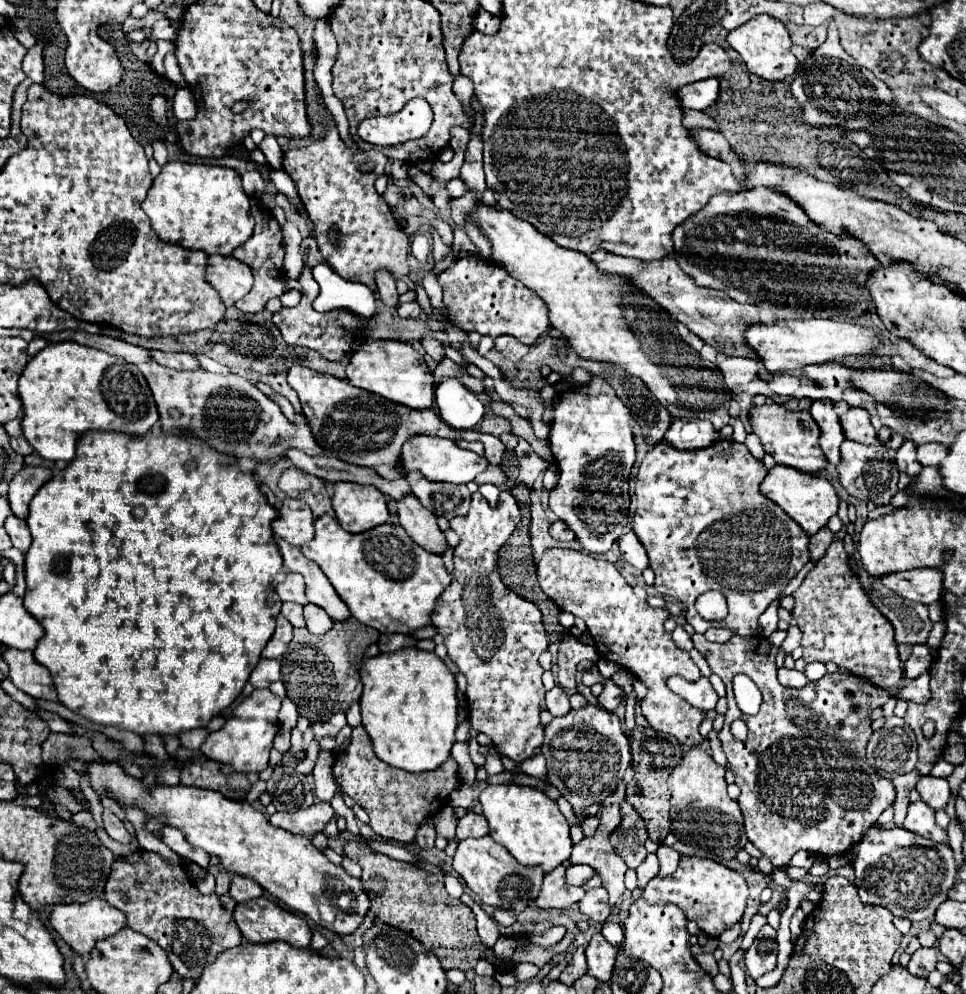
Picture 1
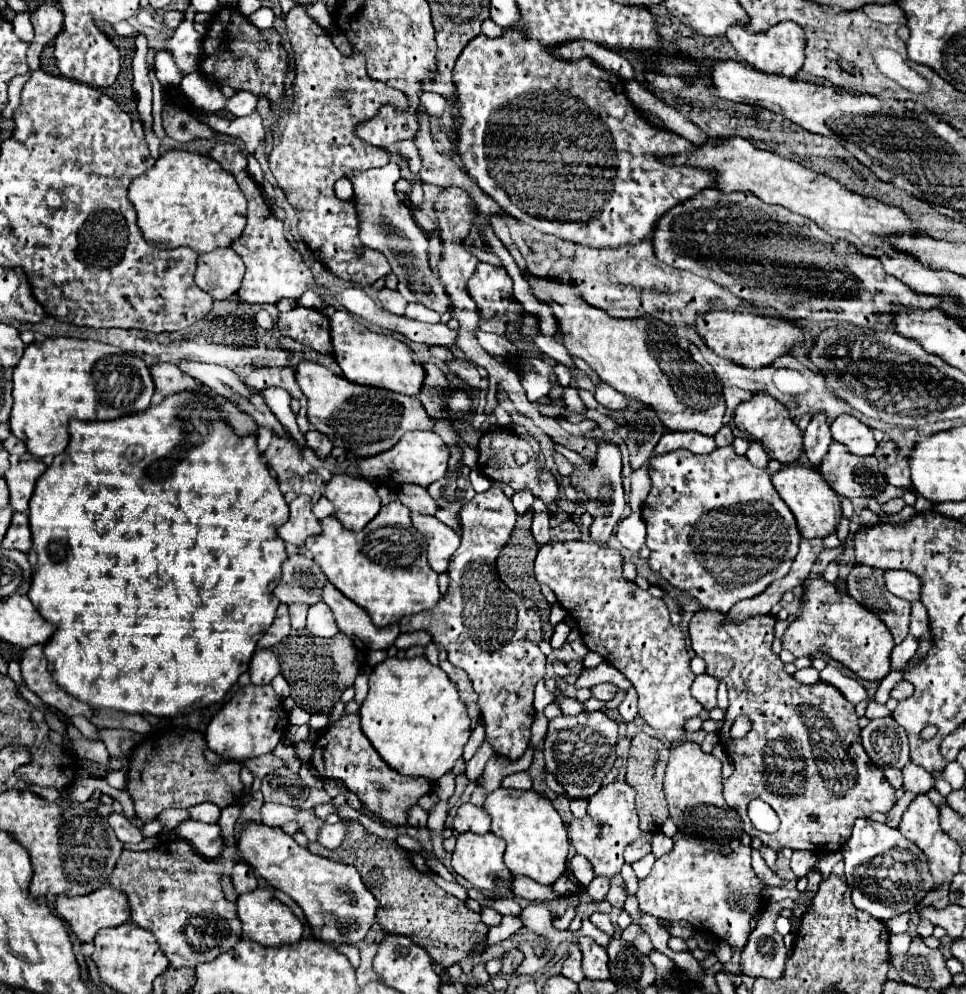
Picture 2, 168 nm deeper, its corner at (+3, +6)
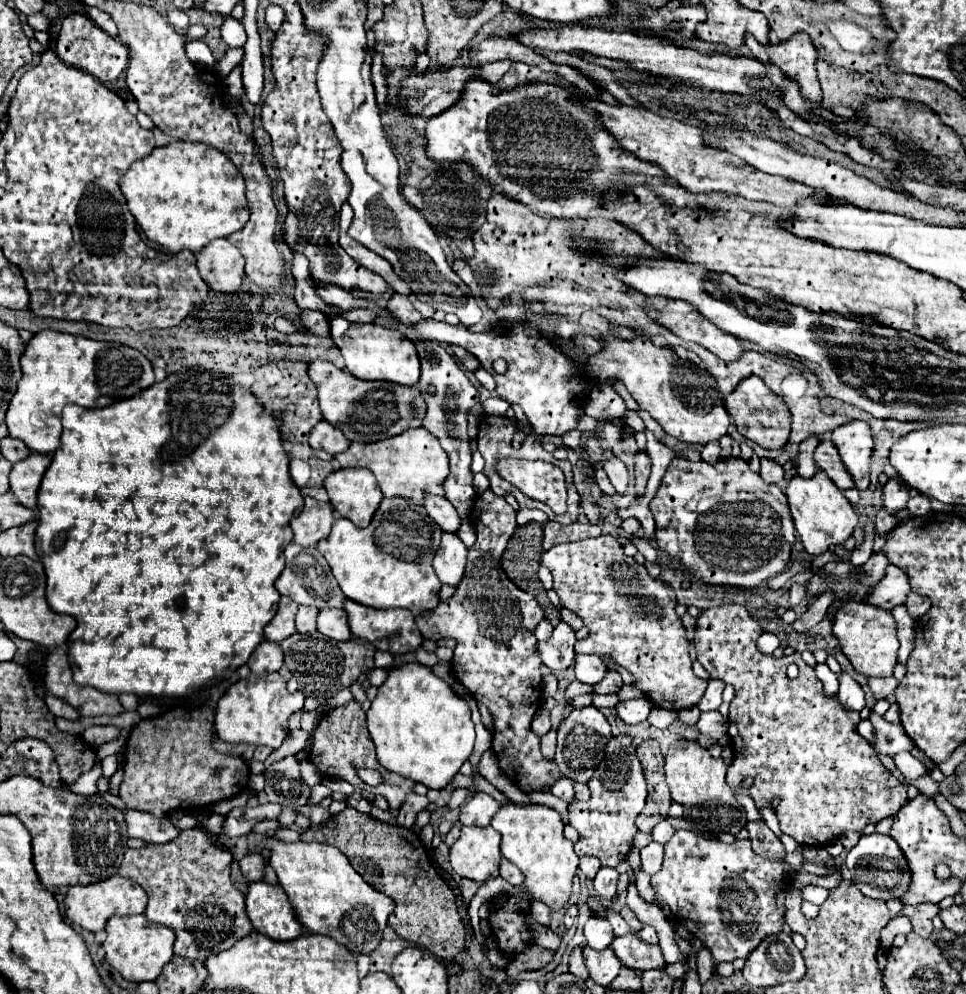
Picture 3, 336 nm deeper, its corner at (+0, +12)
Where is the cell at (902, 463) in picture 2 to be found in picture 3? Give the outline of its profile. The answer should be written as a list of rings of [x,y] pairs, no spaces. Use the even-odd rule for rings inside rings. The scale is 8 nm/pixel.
[[[893,477],[883,487],[883,507],[889,513],[895,513],[897,509],[903,509],[909,499],[909,489],[901,477]]]

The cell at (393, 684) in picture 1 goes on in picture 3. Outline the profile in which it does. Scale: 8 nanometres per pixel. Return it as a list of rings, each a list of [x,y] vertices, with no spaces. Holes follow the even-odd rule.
[[[405,663],[387,671],[387,679],[377,689],[377,697],[367,711],[367,725],[379,753],[379,763],[429,789],[447,787],[473,753],[475,727],[469,705],[449,683],[421,663]]]

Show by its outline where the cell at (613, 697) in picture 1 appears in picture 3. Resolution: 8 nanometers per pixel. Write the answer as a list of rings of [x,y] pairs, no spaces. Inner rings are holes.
[[[607,671],[607,675],[597,685],[593,685],[593,689],[595,689],[595,693],[607,695],[607,693],[617,693],[621,689],[621,685],[623,685],[621,675],[617,671]]]

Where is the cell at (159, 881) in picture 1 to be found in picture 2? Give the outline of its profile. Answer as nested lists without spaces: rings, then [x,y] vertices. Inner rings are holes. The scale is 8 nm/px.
[[[178,839],[150,851],[122,851],[108,885],[128,895],[132,921],[156,935],[172,967],[196,967],[226,953],[242,937],[236,905],[226,901],[220,879],[220,863],[200,857]]]

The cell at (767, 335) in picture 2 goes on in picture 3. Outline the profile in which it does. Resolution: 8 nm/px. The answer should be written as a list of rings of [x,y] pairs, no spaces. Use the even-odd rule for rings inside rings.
[[[657,297],[653,305],[645,303],[643,309],[649,311],[651,319],[655,319],[657,323],[661,325],[667,325],[677,337],[685,339],[685,341],[693,341],[697,345],[703,345],[705,349],[709,349],[711,353],[715,353],[719,359],[725,359],[725,361],[737,361],[745,349],[741,347],[741,339],[737,339],[735,335],[729,335],[725,331],[721,331],[719,327],[715,327],[709,319],[703,319],[703,315],[691,307],[691,303],[687,301],[681,301],[681,299],[669,299],[669,297]]]

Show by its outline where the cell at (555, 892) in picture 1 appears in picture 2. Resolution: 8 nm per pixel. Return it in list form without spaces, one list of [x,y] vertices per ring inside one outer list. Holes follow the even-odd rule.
[[[512,875],[512,893],[514,893],[514,897],[528,899],[528,901],[554,899],[550,885],[540,885],[540,883],[532,881],[530,877],[522,877],[522,875]]]

